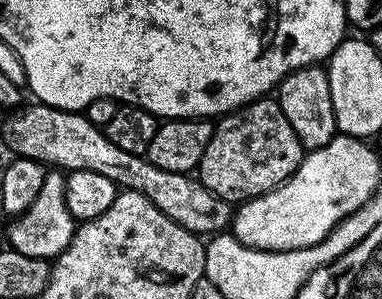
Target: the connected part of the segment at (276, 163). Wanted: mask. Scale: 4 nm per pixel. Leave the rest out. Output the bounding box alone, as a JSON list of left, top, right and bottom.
[197,98,304,200]

